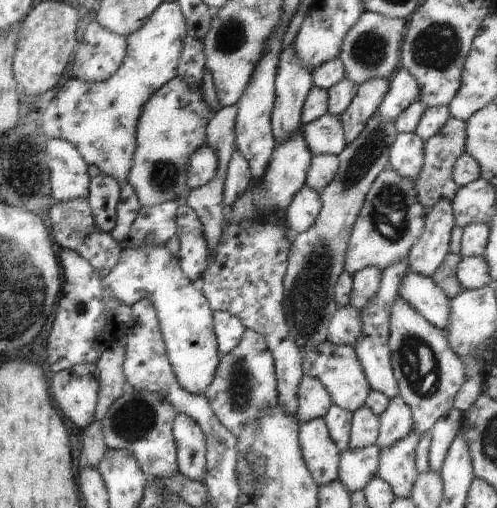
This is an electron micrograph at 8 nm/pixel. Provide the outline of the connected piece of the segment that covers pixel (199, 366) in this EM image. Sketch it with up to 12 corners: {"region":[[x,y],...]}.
{"region":[[153,237],[102,278],[113,303],[147,299],[171,369],[204,395],[220,362],[208,301]]}

